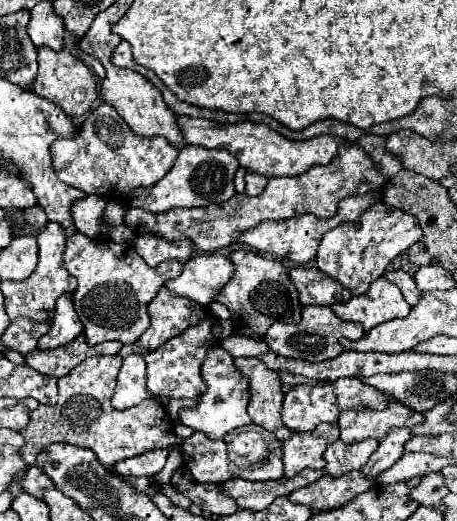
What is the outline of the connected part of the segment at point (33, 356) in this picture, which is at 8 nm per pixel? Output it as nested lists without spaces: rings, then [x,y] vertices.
[[[80,334],[72,344],[66,344],[64,348],[56,348],[56,350],[32,350],[28,352],[24,358],[26,358],[26,364],[34,370],[38,370],[40,374],[46,374],[46,376],[54,376],[54,378],[60,378],[60,376],[68,376],[70,370],[74,366],[78,366],[82,360],[90,358],[90,356],[110,356],[110,354],[116,354],[120,352],[122,344],[120,342],[104,342],[102,346],[88,346],[88,342],[84,340],[84,334]]]

